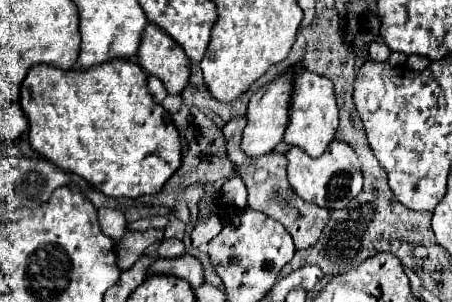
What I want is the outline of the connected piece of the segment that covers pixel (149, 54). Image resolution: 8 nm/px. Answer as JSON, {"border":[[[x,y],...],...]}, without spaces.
{"border":[[[149,23],[145,37],[141,39],[141,49],[137,53],[137,63],[149,75],[161,79],[163,87],[175,95],[189,85],[189,57],[167,33],[157,25]]]}

